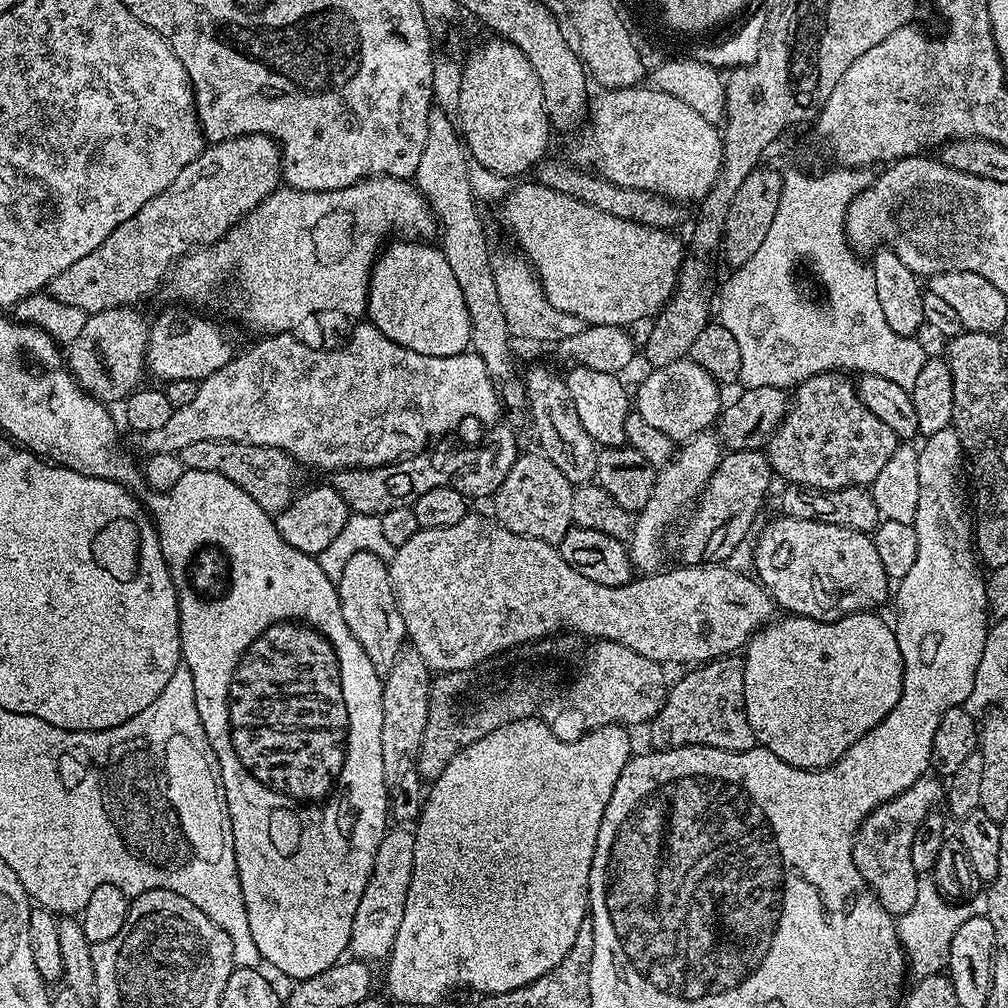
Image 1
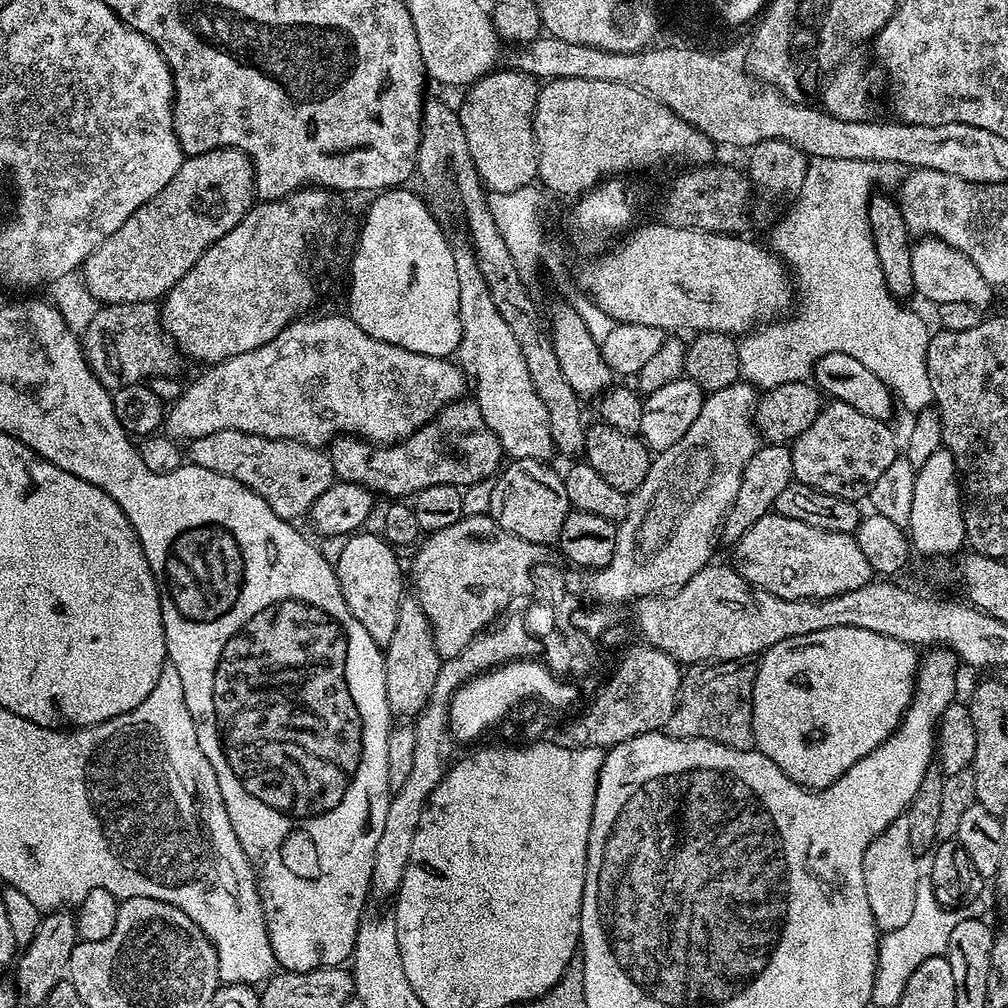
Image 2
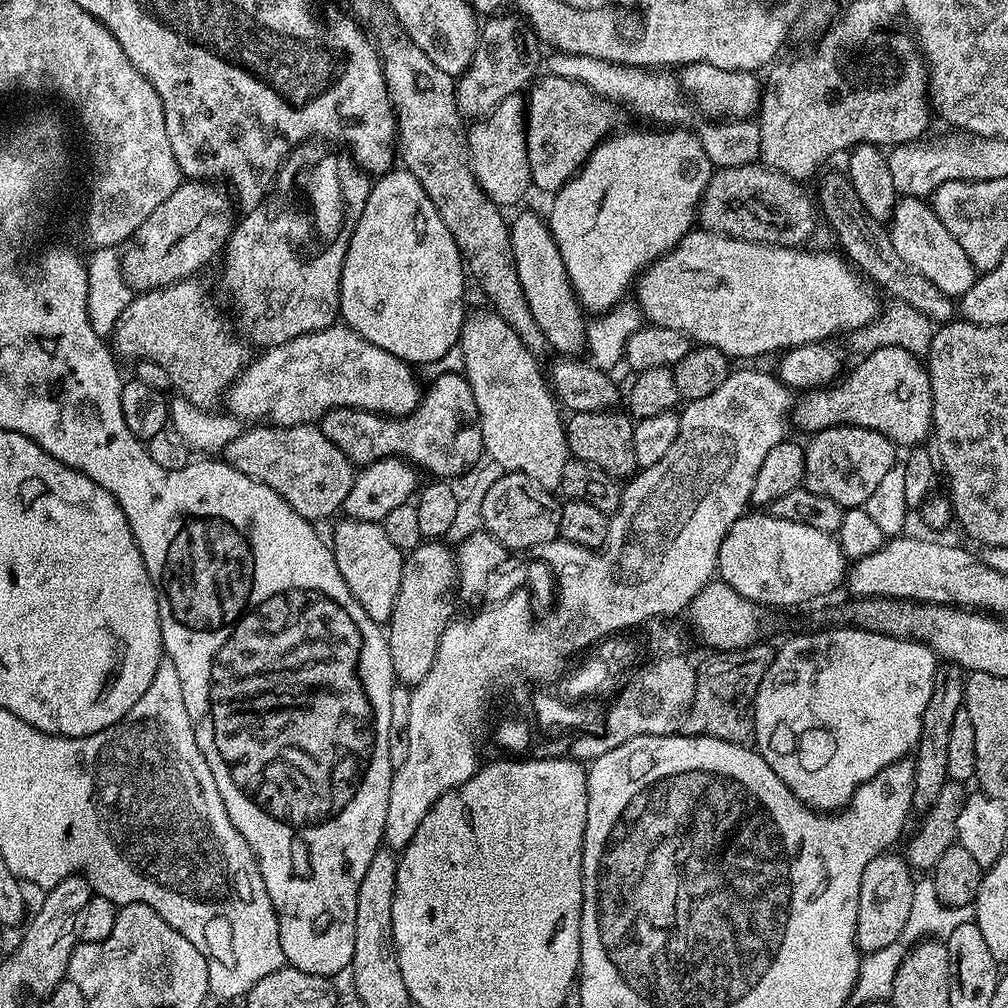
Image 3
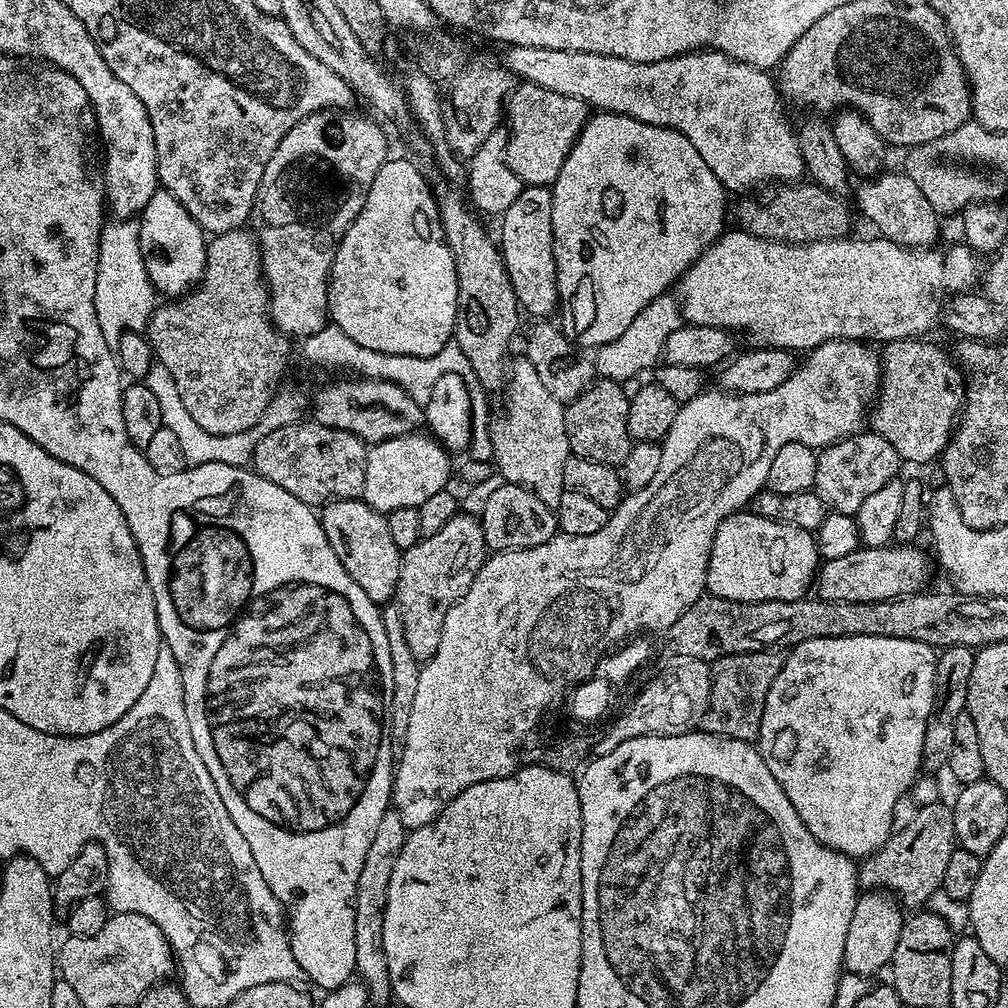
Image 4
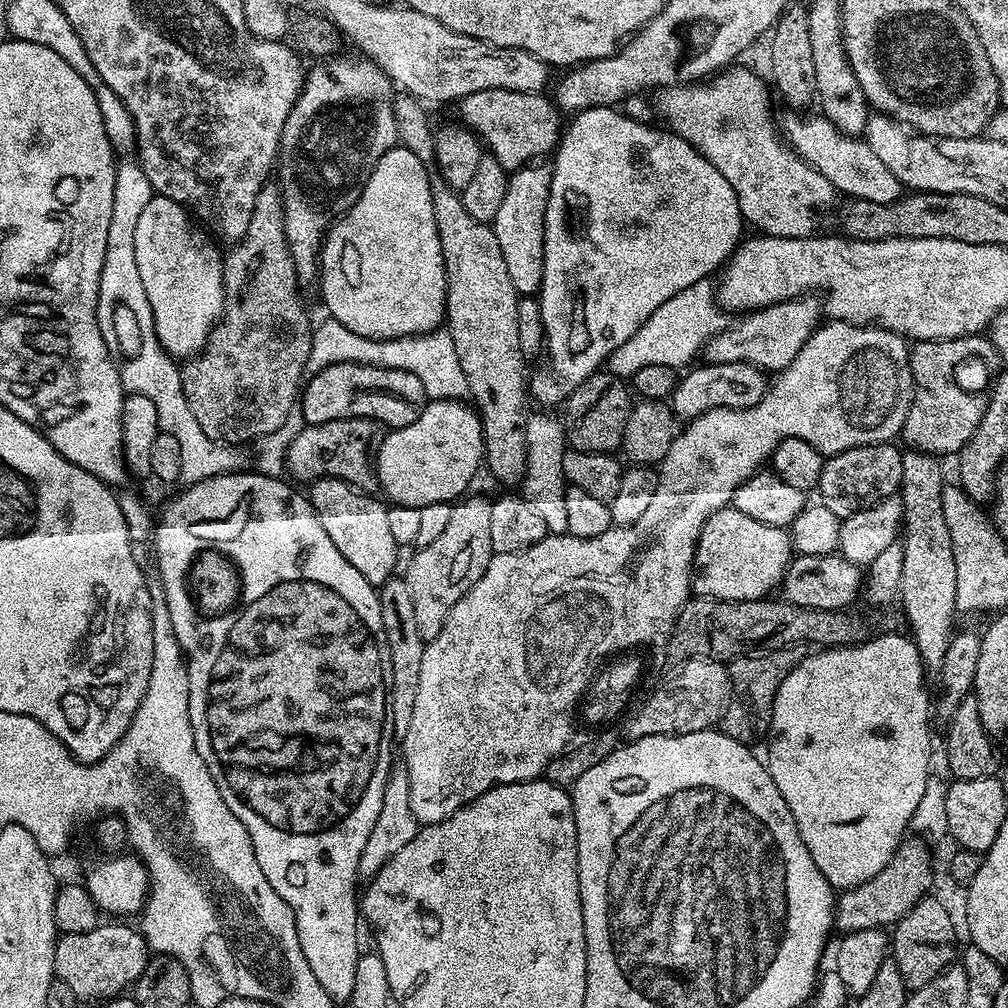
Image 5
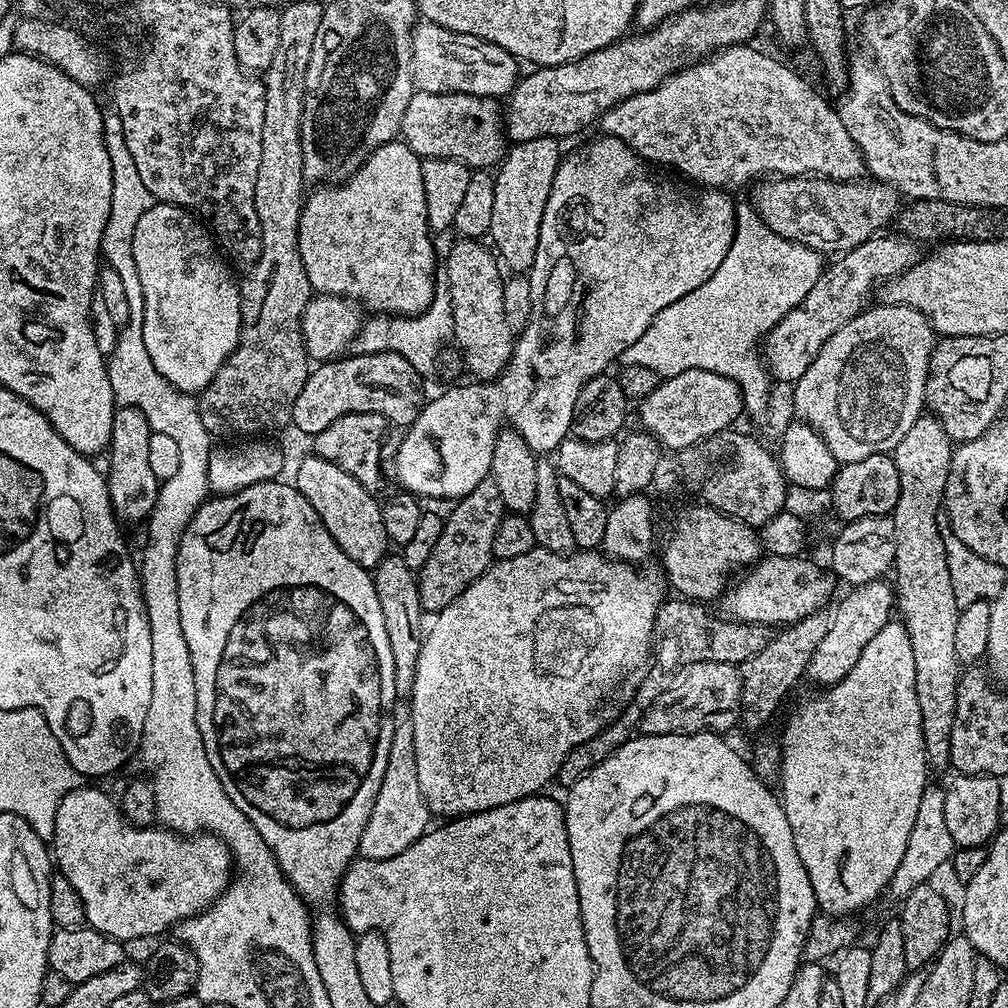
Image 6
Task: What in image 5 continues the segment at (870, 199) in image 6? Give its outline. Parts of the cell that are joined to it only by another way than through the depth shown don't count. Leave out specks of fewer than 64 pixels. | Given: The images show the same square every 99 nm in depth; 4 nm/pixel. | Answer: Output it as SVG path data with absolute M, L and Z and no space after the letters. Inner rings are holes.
M732 66L727 70L721 71L719 74L713 75L707 82L697 82L694 84L676 84L672 88L659 89L660 96L654 100L654 108L660 111L662 119L668 123L667 127L682 139L688 141L697 152L704 155L707 160L717 168L722 174L722 178L726 178L726 182L730 182L730 186L734 186L734 194L738 198L738 206L740 212L744 216L745 221L749 225L756 227L757 233L765 236L785 236L786 238L798 238L799 236L811 236L817 231L816 228L816 212L820 212L823 208L828 208L838 199L838 193L826 178L822 178L822 174L818 174L818 170L814 170L806 163L798 153L793 152L791 147L786 143L785 137L778 131L778 120L772 117L772 100L768 97L769 85L759 80L754 73L748 68L736 68L740 66Z

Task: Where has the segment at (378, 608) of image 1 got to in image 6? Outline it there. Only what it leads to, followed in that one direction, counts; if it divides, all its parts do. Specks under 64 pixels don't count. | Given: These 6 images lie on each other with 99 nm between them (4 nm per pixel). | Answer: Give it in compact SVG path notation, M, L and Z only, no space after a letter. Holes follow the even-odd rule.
M309 454L296 468L294 487L310 506L314 506L314 514L322 518L326 530L330 530L330 538L338 542L346 558L354 558L358 566L374 570L389 555L390 541L382 522L381 501L376 501L377 497L366 491L358 478L350 478L342 466L334 466L334 462L328 462L326 458Z

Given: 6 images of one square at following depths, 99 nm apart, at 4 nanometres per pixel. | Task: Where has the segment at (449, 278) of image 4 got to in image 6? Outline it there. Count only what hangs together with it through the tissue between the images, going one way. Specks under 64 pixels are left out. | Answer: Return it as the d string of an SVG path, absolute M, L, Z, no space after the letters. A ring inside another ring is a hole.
M397 138L386 142L386 146L378 146L370 158L349 180L343 184L326 186L311 191L305 199L300 210L300 225L298 226L298 250L302 254L302 266L306 266L306 274L310 278L313 293L327 294L329 296L343 296L345 300L354 300L357 304L368 308L372 314L387 314L390 316L416 316L425 312L431 304L435 294L435 278L438 269L436 263L436 248L432 245L433 237L430 235L428 219L426 218L426 190L422 190L421 157L417 156L403 139Z

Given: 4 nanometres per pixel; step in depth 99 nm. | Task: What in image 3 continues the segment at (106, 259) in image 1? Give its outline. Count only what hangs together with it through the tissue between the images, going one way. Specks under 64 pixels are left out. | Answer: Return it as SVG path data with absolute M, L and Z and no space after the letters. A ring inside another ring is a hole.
M185 179L174 194L138 226L135 236L123 249L120 262L129 288L142 293L195 277L199 268L206 267L225 251L234 227L234 200L220 188L223 187L216 182Z

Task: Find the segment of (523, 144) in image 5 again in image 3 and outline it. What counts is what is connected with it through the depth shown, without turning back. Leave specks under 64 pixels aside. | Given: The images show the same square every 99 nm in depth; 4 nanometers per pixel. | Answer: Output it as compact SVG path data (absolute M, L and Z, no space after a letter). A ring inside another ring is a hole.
M551 74L542 76L526 96L526 146L533 185L547 194L555 194L579 172L589 154L613 135L618 108L613 101L582 86L582 82Z

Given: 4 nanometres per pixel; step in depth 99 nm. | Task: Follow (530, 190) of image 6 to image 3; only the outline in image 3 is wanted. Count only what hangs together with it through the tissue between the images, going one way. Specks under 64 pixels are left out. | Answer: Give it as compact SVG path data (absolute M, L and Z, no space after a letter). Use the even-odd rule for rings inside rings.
M520 212L511 217L510 242L514 250L514 266L518 270L518 282L522 282L522 290L526 293L526 302L530 306L530 314L534 314L534 322L538 322L538 330L548 340L549 349L560 356L579 357L588 344L588 324L576 292L572 289L570 278L566 274L566 262L562 262L562 254L548 228L547 219L536 212Z

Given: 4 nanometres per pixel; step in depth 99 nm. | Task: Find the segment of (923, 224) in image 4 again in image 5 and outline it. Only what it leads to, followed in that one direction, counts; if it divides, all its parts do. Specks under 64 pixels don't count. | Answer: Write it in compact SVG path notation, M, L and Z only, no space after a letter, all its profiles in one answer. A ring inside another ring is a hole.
M800 114L788 115L792 116L788 116L785 120L782 120L782 132L792 151L798 153L814 170L818 170L818 174L822 174L822 178L826 178L832 183L837 193L844 195L845 192L848 198L852 200L869 200L870 202L878 202L879 204L892 204L895 200L900 199L902 186L898 182L898 178L894 178L894 174L890 174L889 168L878 159L878 154L874 154L874 150L870 150L867 142L855 136L842 134L822 114L808 116L805 120L800 117L803 116Z

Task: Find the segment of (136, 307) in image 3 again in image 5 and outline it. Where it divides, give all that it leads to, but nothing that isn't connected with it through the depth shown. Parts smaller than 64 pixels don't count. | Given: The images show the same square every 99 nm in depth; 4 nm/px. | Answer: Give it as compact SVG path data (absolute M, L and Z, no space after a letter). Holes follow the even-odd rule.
M266 182L258 190L258 198L254 202L254 214L250 214L250 226L246 226L246 234L240 240L231 245L232 248L223 257L224 262L224 299L226 301L226 315L212 329L208 335L208 341L204 343L199 353L191 358L185 359L180 364L180 377L182 378L182 390L186 394L186 402L190 402L190 410L194 410L194 418L198 418L198 426L206 430L211 440L218 440L221 444L229 446L244 446L247 440L253 442L269 436L270 433L285 421L290 410L297 407L298 397L302 391L302 385L306 377L306 360L310 355L313 325L308 325L308 312L300 301L301 285L296 282L296 271L294 270L294 258L290 258L290 250L286 242L286 230L284 229L284 211L282 210L282 198L280 189L275 183Z

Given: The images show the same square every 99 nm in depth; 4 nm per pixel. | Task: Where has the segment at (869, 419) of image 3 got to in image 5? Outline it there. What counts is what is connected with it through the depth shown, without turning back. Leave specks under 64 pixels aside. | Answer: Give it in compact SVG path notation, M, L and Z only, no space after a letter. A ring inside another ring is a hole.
M973 334L953 340L922 340L913 343L908 357L916 392L912 395L910 412L906 414L902 440L908 443L909 449L917 452L928 452L937 458L955 457L964 449L966 442L970 442L974 430L978 430L982 422L982 414L988 405L990 381L994 376L992 367L998 364L996 348L988 341L987 335Z

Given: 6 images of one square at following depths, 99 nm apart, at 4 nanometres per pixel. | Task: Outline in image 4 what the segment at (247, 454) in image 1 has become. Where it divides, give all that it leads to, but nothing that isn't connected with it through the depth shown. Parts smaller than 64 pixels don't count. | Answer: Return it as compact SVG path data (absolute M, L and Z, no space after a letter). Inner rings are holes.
M299 422L273 430L258 442L250 464L266 482L282 486L313 506L323 506L332 500L358 500L366 486L366 458L369 445L346 430L334 430L315 422Z

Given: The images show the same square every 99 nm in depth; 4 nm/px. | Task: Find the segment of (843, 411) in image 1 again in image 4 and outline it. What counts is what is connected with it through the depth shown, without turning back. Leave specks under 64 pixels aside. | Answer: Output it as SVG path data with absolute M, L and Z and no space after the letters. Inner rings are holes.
M861 430L854 436L847 436L827 448L819 449L816 461L818 470L814 474L814 491L831 511L847 516L855 516L866 498L872 497L877 490L882 490L886 482L897 479L902 467L898 450L894 450L886 438L871 430Z

